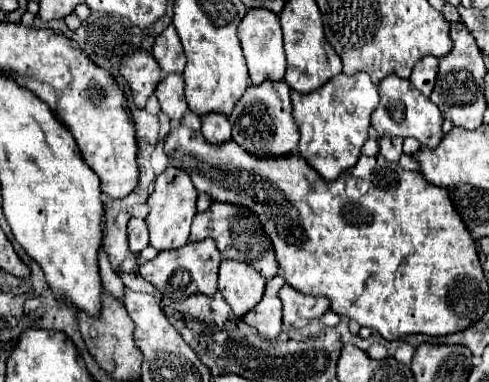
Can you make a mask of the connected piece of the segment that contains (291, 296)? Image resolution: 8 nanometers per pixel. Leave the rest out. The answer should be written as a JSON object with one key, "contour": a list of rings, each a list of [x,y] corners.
{"contour":[[[283,284],[279,298],[283,302],[283,316],[297,316],[303,320],[311,320],[311,318],[319,318],[329,310],[329,300],[325,296],[309,296],[303,294],[295,288],[291,288],[289,284]]]}

